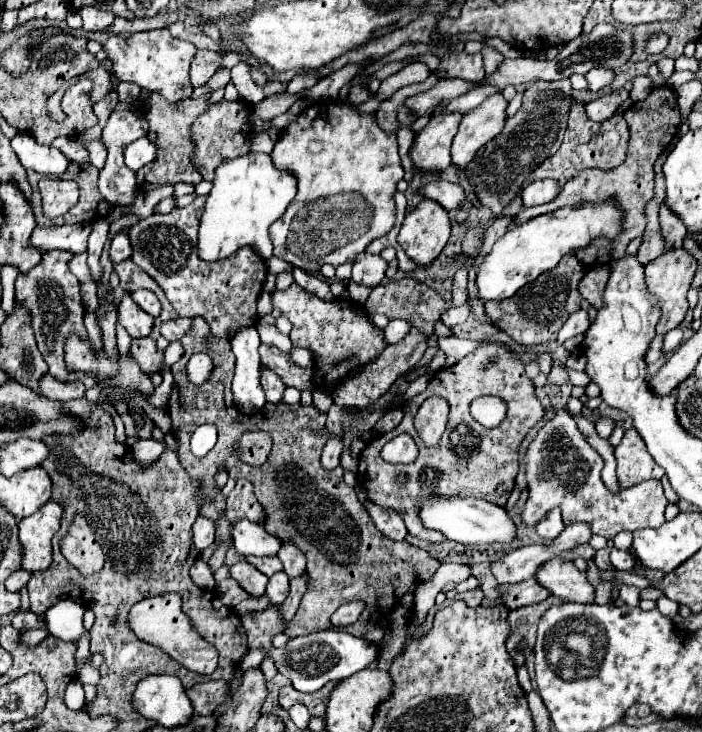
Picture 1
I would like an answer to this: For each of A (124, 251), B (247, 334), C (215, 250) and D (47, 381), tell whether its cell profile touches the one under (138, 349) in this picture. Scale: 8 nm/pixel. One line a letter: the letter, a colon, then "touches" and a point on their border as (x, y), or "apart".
A: apart
B: apart
C: apart
D: apart

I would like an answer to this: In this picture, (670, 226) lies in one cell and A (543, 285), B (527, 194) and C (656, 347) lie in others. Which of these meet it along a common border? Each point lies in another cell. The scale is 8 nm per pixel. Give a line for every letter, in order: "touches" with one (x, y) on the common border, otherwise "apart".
A: apart
B: apart
C: apart

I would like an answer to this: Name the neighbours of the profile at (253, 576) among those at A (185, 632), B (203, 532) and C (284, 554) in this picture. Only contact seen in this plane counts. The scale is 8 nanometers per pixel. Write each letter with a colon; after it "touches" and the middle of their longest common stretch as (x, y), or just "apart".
A: apart
B: apart
C: apart

